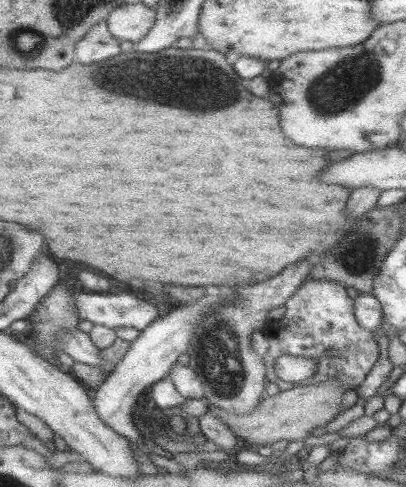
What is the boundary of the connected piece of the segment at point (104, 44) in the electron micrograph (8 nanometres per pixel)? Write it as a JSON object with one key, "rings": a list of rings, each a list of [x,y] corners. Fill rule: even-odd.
{"rings":[[[102,21],[77,44],[77,61],[96,63],[96,61],[106,61],[114,56],[120,56],[123,53],[120,43],[120,39],[110,32],[109,22]]]}

